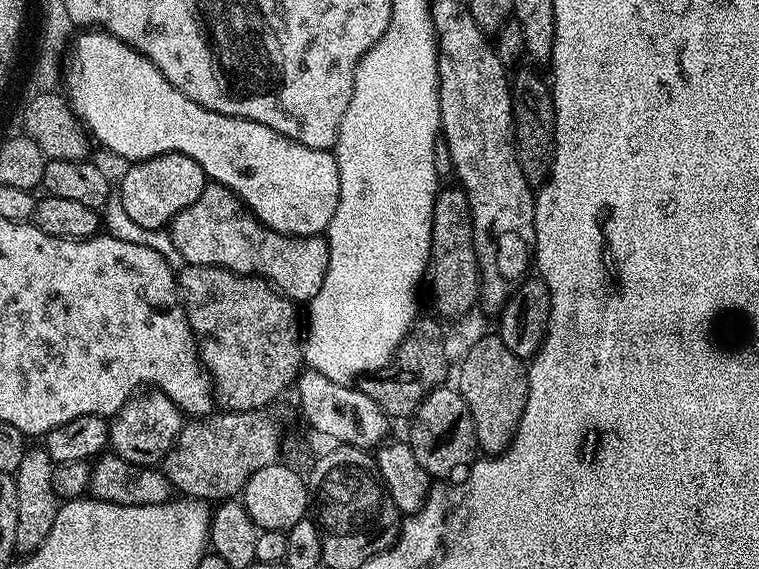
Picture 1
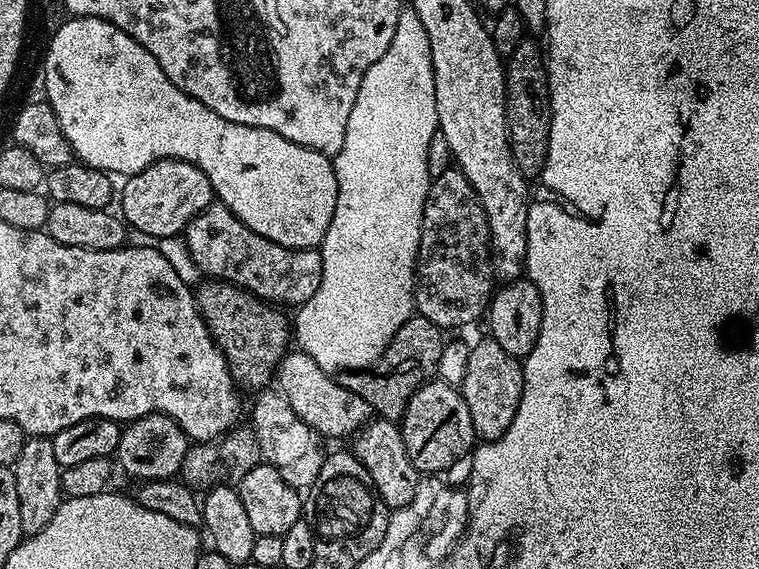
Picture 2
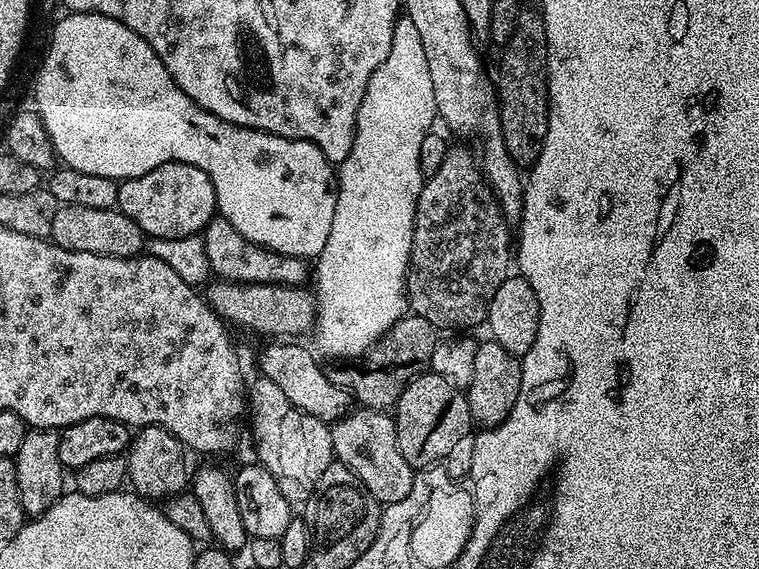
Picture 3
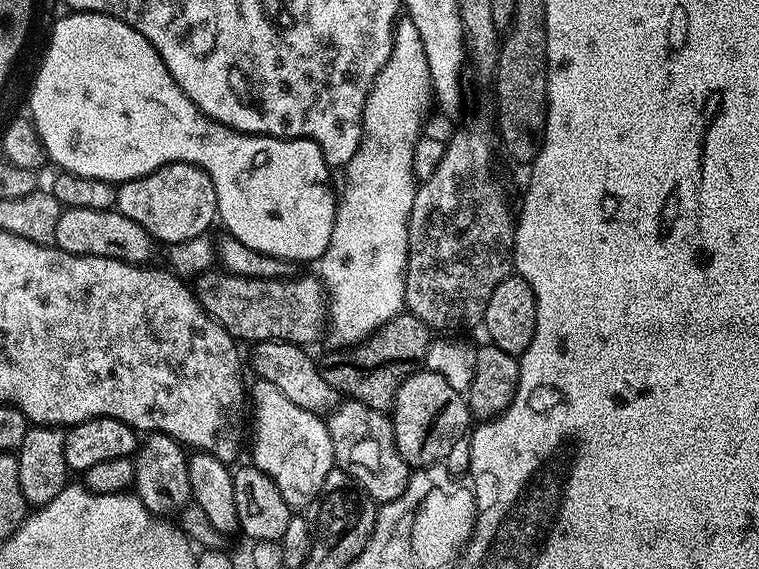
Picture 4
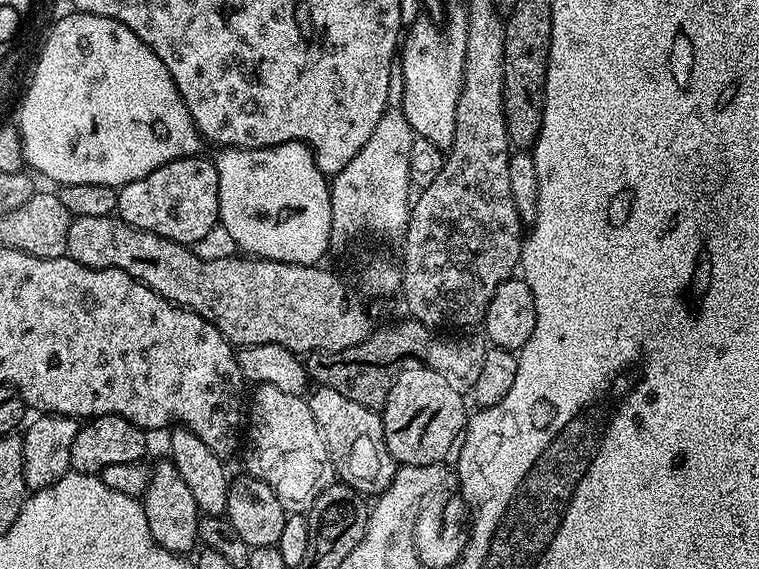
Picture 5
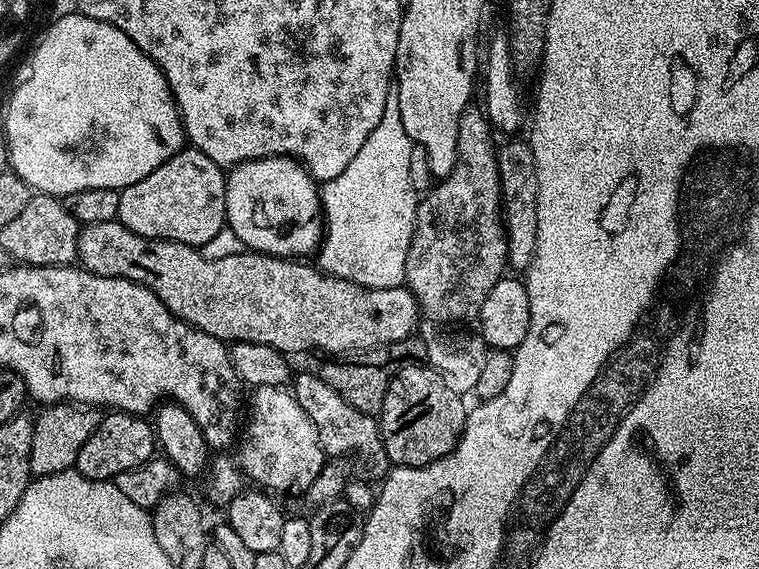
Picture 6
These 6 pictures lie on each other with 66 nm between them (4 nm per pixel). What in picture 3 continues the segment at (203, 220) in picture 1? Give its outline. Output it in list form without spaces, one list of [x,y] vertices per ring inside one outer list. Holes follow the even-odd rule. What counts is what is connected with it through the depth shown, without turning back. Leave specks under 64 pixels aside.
[[[214,218],[206,225],[202,233],[204,245],[206,246],[206,258],[210,260],[213,273],[219,279],[232,280],[235,284],[285,284],[291,288],[298,288],[307,285],[310,280],[310,264],[302,256],[283,256],[277,252],[272,252],[260,244],[250,242],[230,226],[230,222],[223,218]]]

